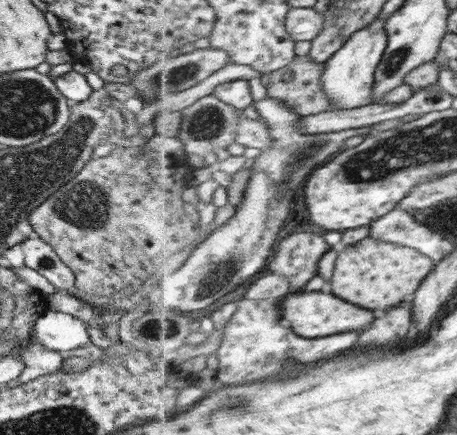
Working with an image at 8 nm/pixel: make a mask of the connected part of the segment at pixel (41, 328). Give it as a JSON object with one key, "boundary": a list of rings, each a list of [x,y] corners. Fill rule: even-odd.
{"boundary":[[[47,310],[34,321],[31,338],[37,345],[43,345],[55,352],[73,350],[89,341],[83,321],[51,310]]]}

